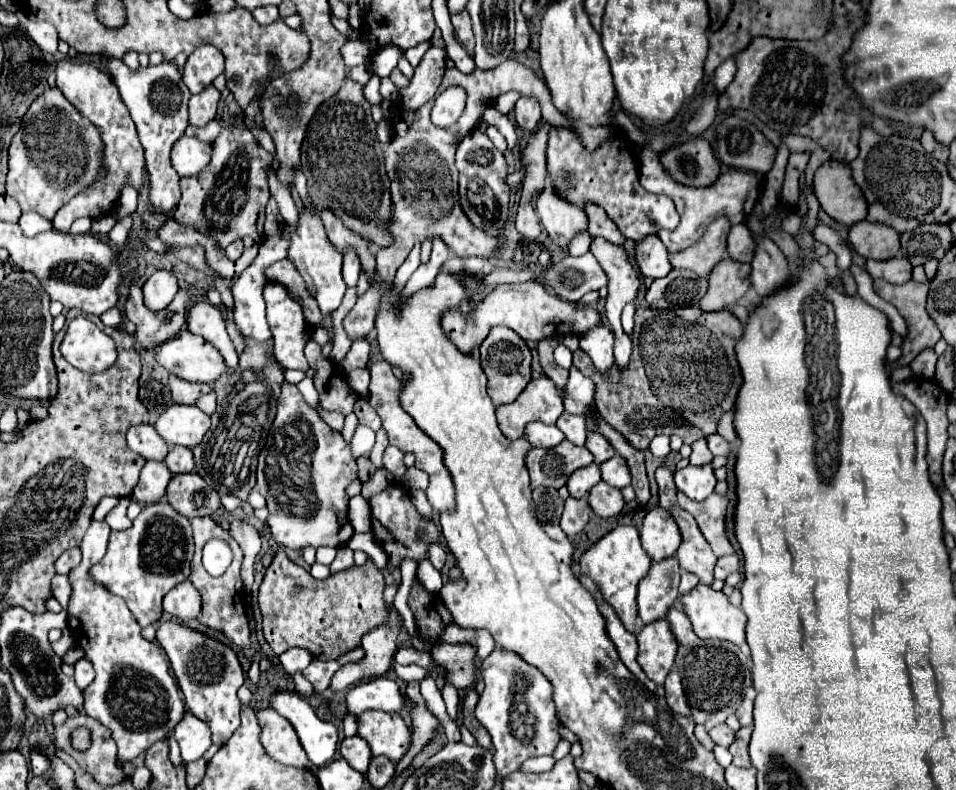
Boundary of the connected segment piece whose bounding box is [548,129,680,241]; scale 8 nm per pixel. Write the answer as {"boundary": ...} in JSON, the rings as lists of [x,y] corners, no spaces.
{"boundary":[[[550,129],[548,181],[570,203],[582,207],[586,201],[592,201],[604,207],[620,233],[628,239],[642,241],[646,235],[658,233],[660,229],[676,229],[680,217],[674,201],[666,195],[650,195],[646,193],[646,189],[642,189],[642,185],[638,183],[638,165],[632,151],[628,151],[626,147],[626,137],[614,133],[612,139],[590,153],[582,147],[580,139],[570,129]]]}

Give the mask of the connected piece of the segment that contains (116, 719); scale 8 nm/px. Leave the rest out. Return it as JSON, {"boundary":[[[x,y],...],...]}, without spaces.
{"boundary":[[[92,521],[82,539],[82,563],[68,575],[74,587],[68,605],[68,625],[96,671],[96,679],[84,689],[84,709],[112,731],[112,739],[118,745],[118,763],[124,763],[146,753],[150,745],[162,741],[176,727],[184,713],[184,701],[164,649],[142,637],[140,625],[122,597],[110,595],[102,583],[90,577],[92,565],[106,555],[108,537],[108,523]]]}

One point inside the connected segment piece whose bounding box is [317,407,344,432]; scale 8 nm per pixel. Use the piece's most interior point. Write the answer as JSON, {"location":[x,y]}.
{"location":[335,420]}

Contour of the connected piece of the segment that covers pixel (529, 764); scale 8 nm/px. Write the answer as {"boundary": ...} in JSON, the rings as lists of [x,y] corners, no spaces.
{"boundary":[[[536,757],[530,759],[526,763],[522,763],[522,773],[542,773],[542,771],[550,771],[554,767],[554,757]]]}

